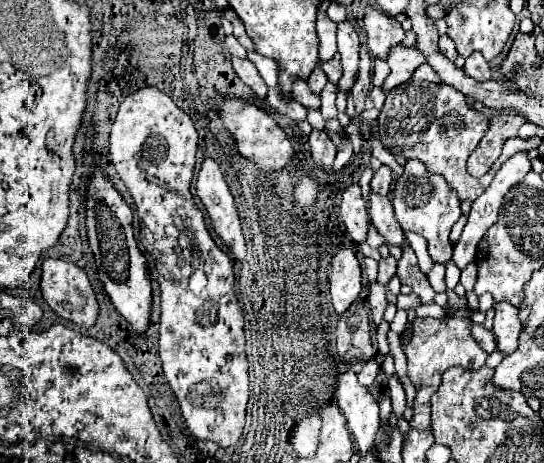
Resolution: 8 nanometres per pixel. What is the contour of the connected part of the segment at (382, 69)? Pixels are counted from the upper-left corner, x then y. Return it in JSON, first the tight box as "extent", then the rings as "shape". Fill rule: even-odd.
{"extent":[372,61,390,87],"shape":[[[386,61],[374,63],[374,69],[372,69],[372,83],[374,83],[376,87],[380,87],[380,85],[384,83],[384,79],[388,77],[388,73],[390,73],[390,67],[388,67]]]}

